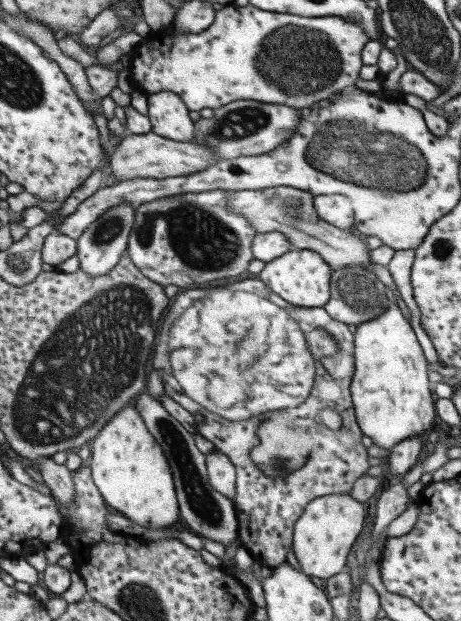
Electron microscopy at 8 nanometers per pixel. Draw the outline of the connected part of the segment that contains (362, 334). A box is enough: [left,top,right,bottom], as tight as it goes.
[349,302,437,450]

